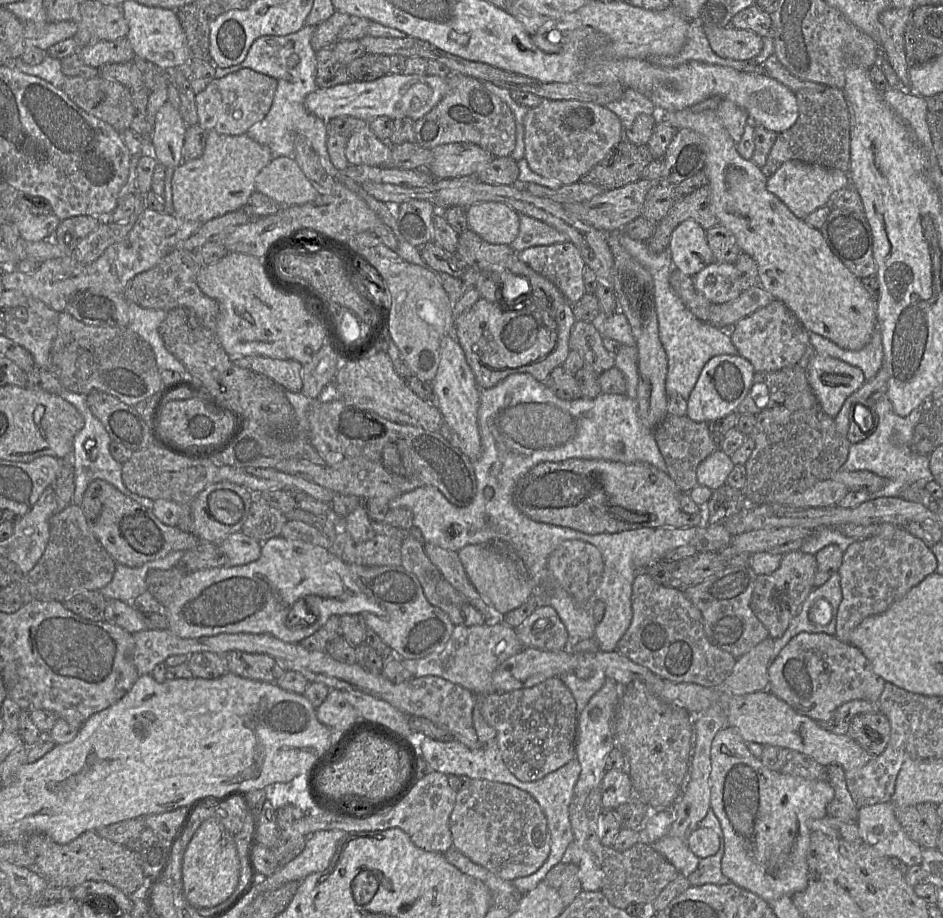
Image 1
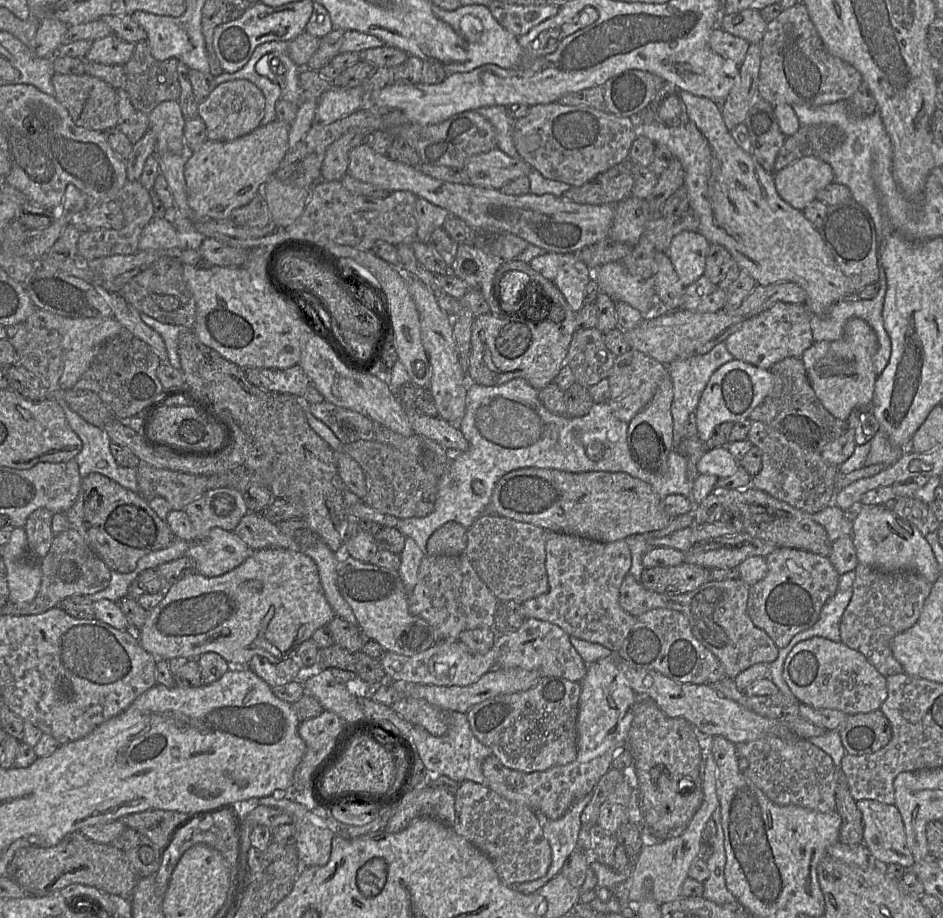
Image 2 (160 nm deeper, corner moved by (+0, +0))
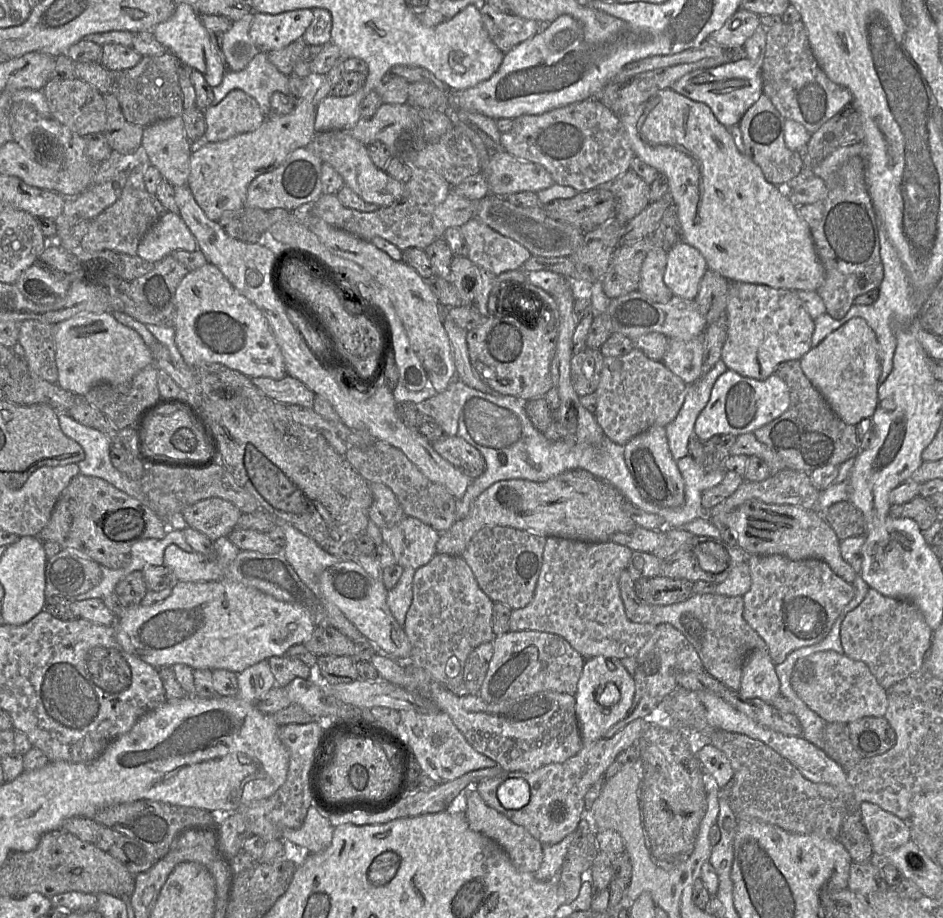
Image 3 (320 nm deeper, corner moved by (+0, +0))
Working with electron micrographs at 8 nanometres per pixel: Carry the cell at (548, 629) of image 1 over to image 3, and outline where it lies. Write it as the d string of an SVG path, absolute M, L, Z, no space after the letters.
M533 630L495 635L493 655L478 695L486 703L499 703L544 690L575 697L584 658L563 637Z

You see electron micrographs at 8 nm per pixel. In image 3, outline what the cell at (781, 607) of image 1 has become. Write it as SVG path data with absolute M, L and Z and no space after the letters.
M773 554L750 555L747 562L751 574L751 587L743 596L743 616L766 642L767 652L775 665L782 663L794 650L823 641L844 607L855 595L854 585L843 580L826 562L819 559L792 560L783 555Z

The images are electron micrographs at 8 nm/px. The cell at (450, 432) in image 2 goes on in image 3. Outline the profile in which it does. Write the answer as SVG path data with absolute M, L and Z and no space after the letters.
M443 434L431 442L434 450L470 479L478 478L486 468L486 462L480 451L458 435Z

